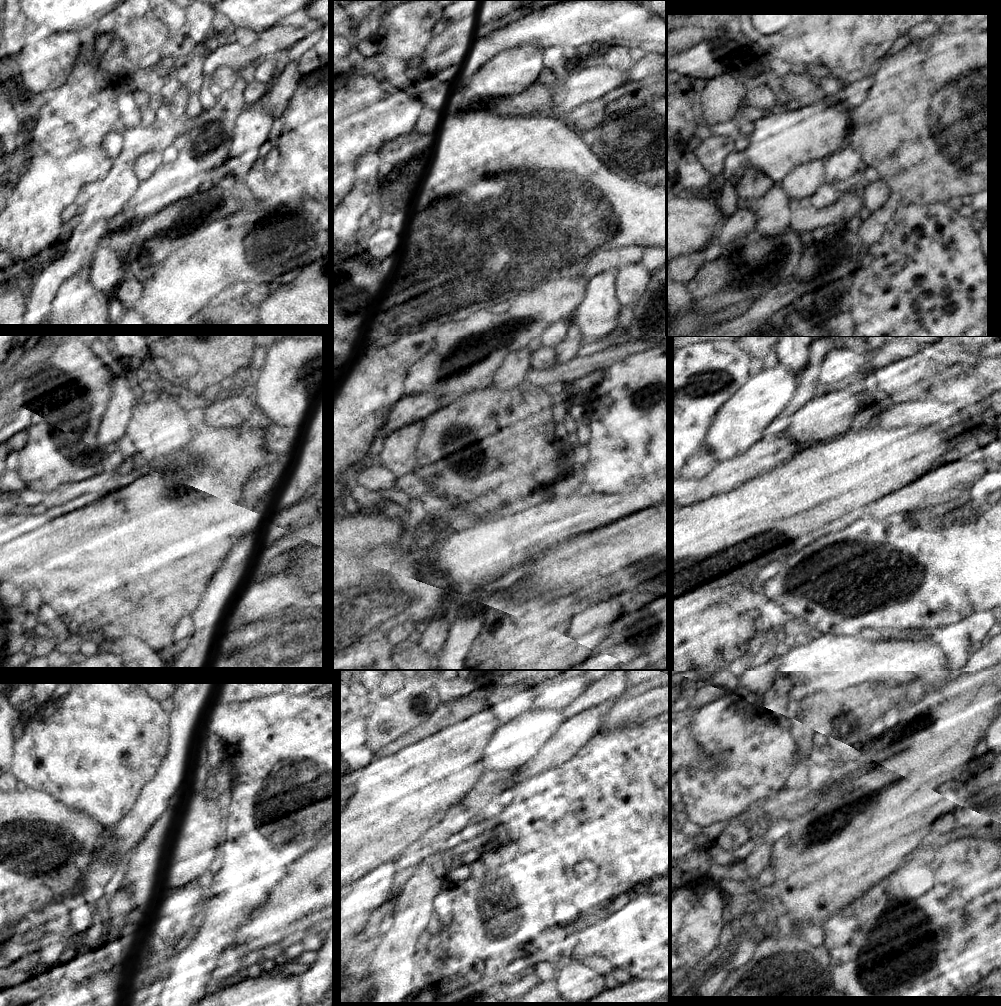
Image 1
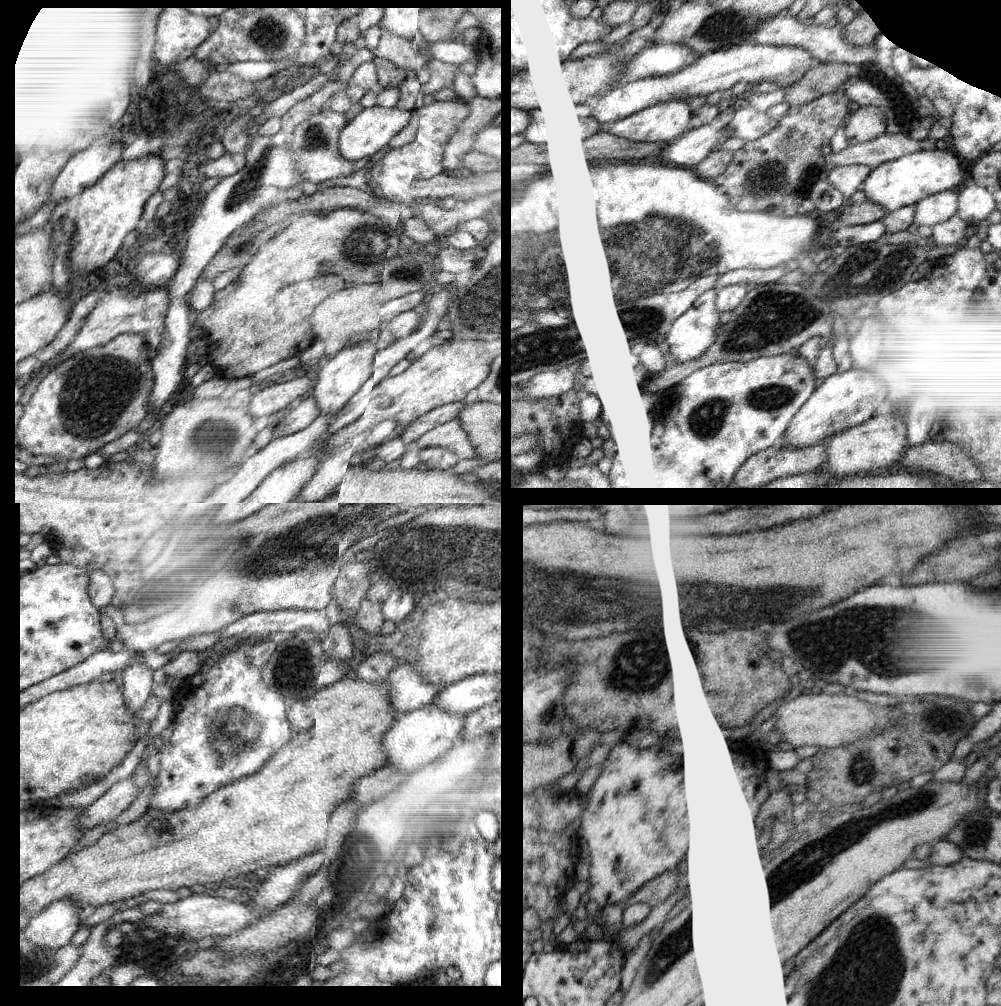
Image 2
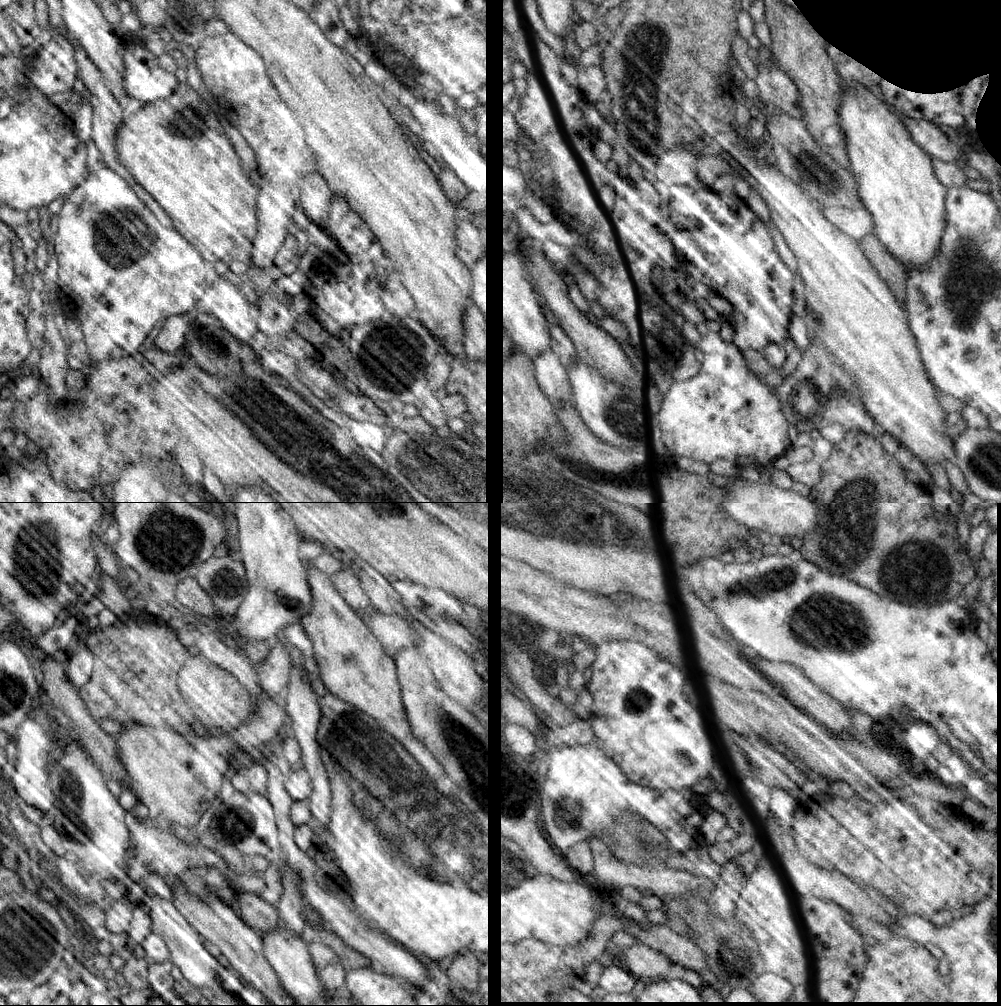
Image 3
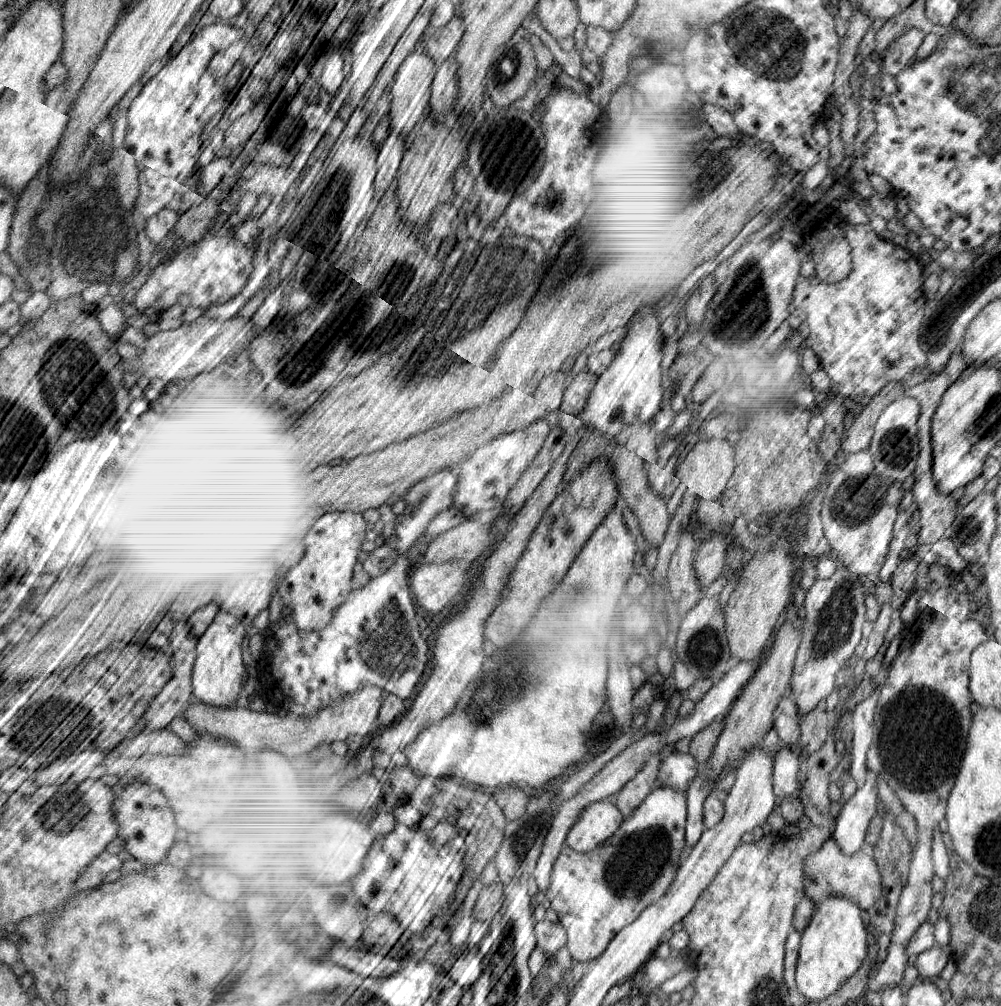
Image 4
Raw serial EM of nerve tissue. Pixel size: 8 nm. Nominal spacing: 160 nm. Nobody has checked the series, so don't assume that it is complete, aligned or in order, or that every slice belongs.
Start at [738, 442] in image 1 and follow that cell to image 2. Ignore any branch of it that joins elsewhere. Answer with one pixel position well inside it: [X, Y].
[844, 399]

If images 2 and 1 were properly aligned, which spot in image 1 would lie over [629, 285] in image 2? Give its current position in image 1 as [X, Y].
[522, 272]

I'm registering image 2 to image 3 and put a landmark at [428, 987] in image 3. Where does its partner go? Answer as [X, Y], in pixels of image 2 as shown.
[680, 151]

